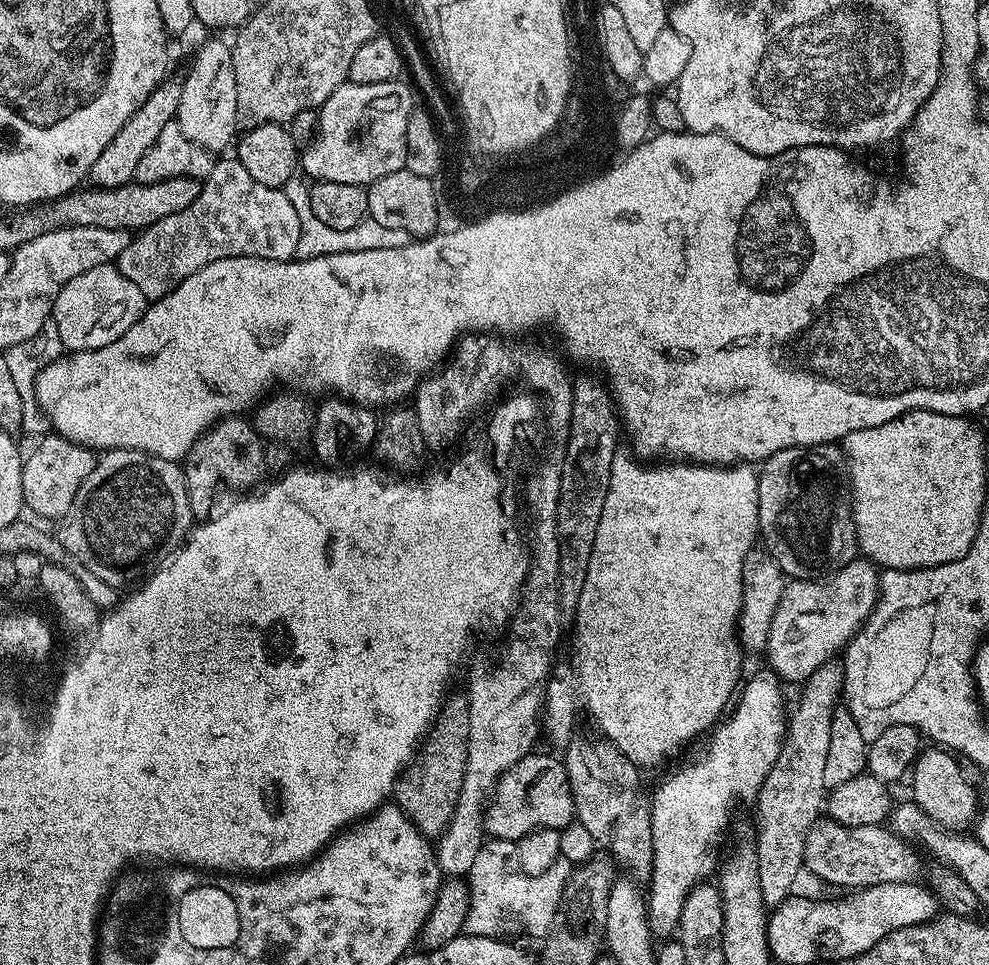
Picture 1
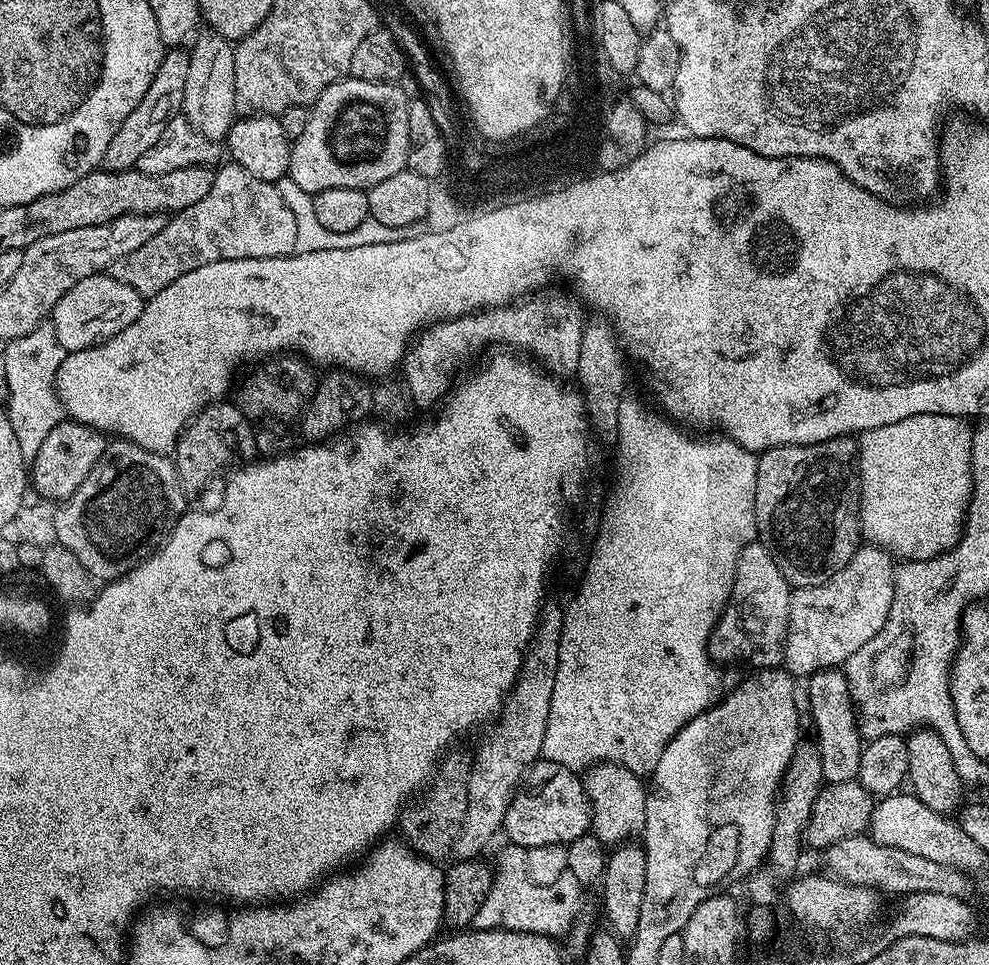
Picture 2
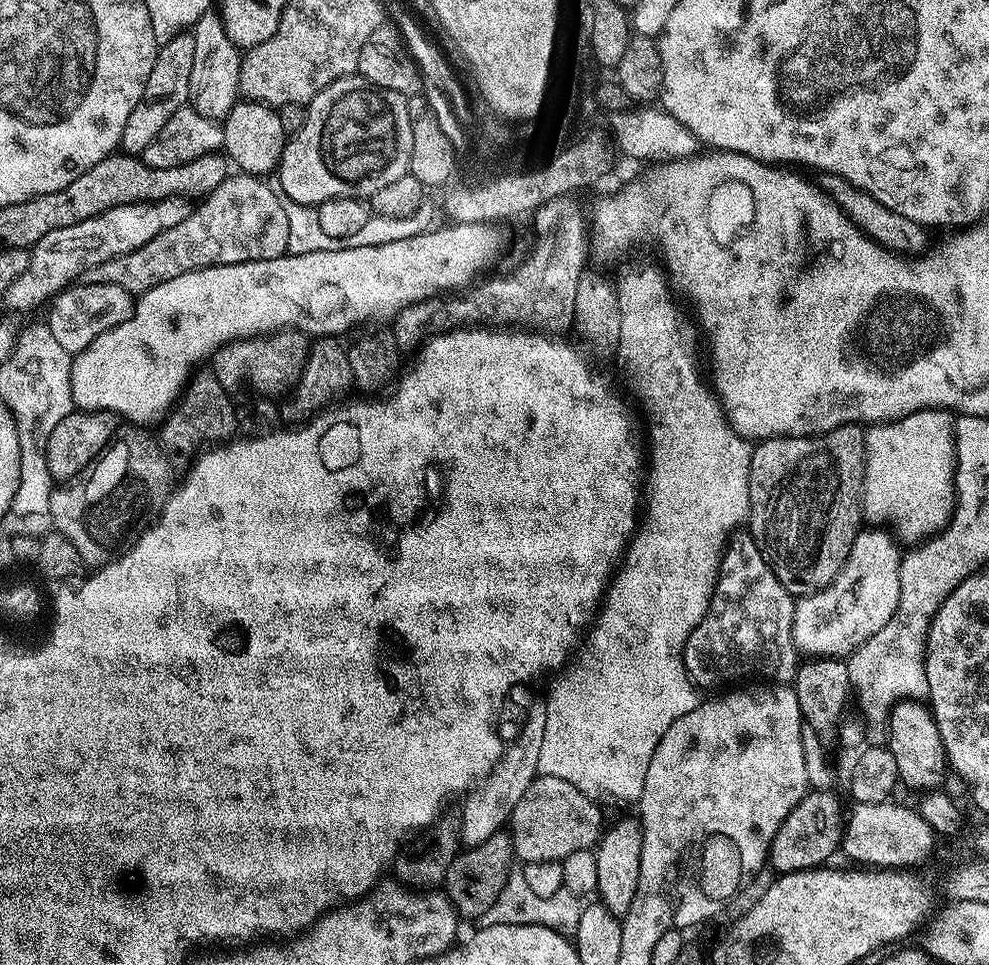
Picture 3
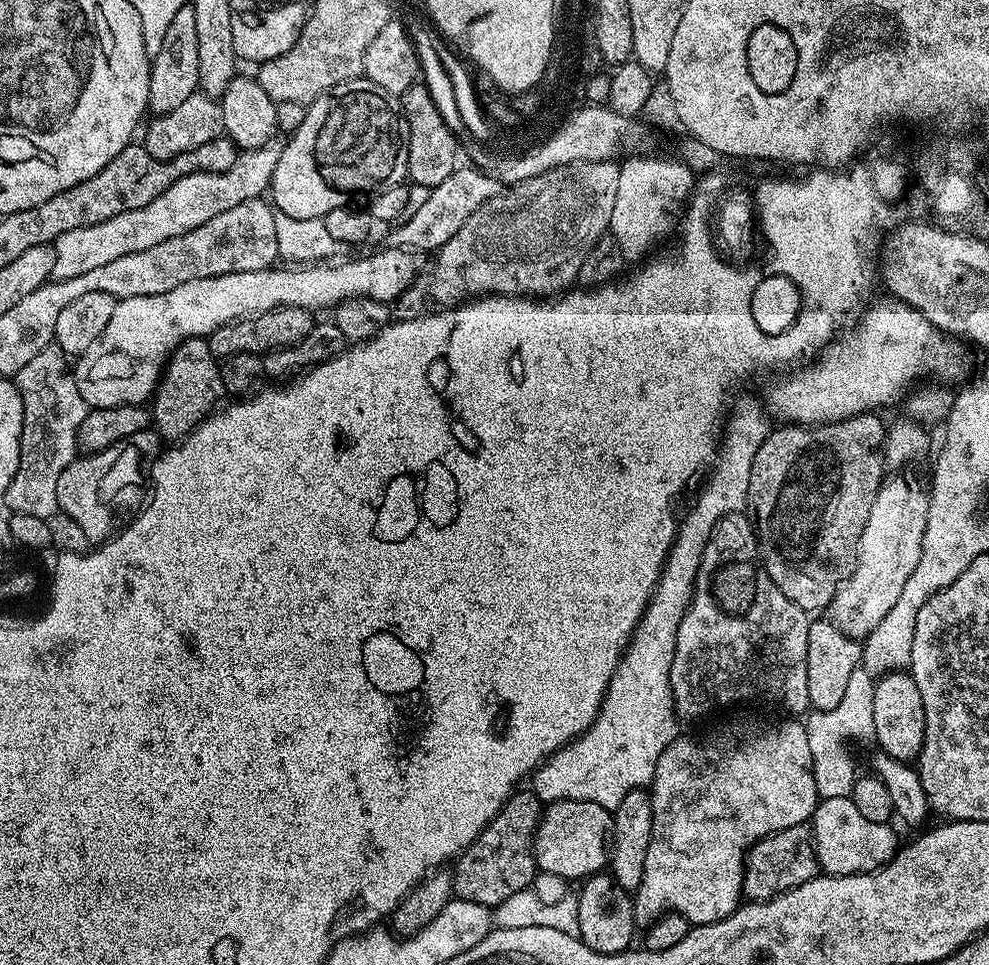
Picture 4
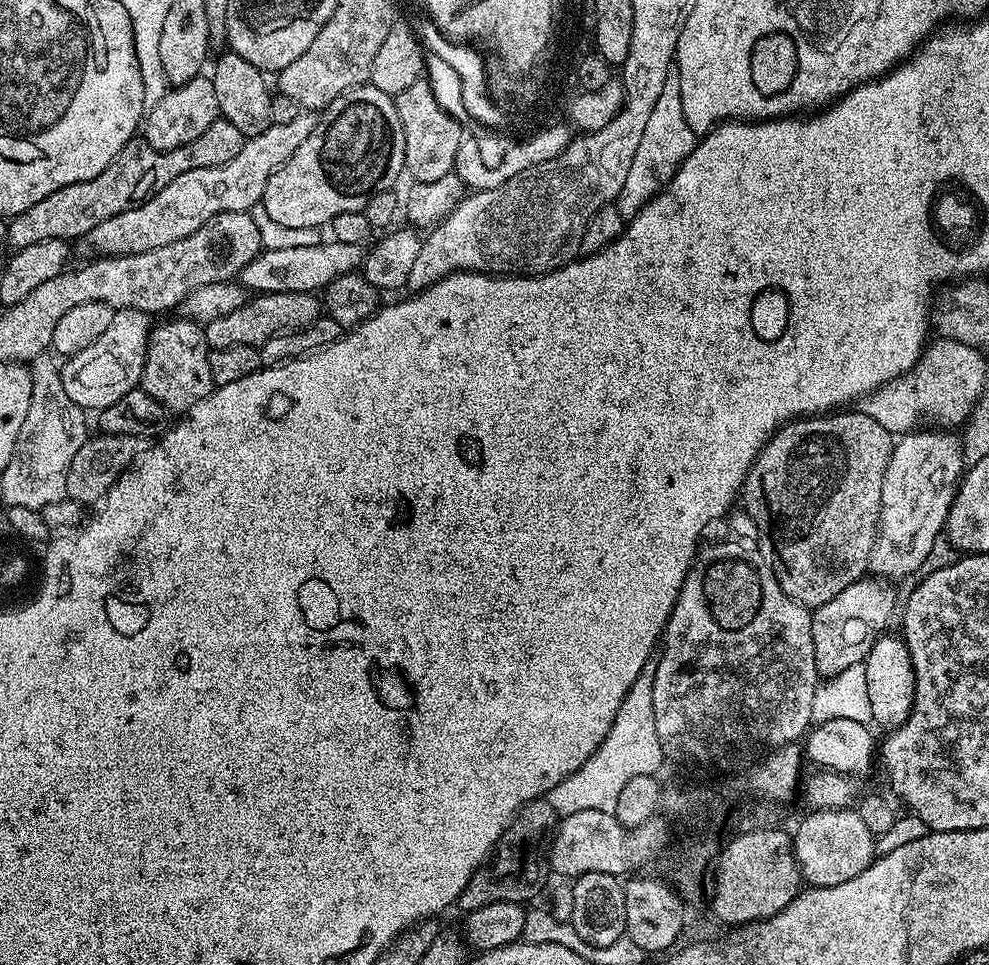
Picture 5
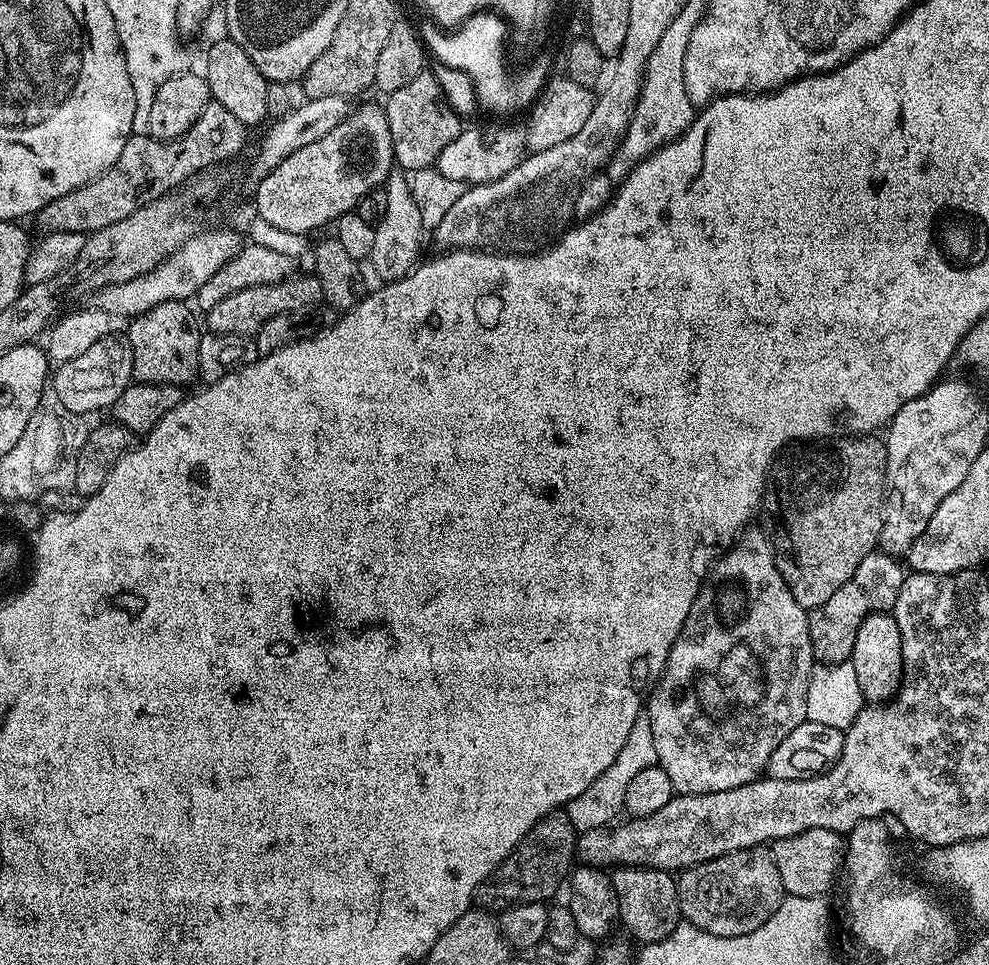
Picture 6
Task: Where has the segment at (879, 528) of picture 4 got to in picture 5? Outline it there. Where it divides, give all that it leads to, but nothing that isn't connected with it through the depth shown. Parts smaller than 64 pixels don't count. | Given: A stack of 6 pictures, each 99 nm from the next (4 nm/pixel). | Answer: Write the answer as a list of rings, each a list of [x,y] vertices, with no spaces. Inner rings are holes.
[[[920,431],[906,432],[895,441],[882,478],[880,529],[876,532],[868,566],[877,577],[892,582],[918,571],[927,562],[936,535],[945,531],[948,511],[966,468],[964,446],[955,431]]]

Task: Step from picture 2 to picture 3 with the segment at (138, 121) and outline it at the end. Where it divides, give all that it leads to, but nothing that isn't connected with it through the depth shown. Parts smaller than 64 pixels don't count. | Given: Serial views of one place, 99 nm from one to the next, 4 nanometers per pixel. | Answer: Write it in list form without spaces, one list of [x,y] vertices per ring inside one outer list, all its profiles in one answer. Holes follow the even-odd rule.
[[[191,31],[179,32],[170,42],[159,45],[154,70],[144,83],[144,99],[130,110],[130,119],[126,121],[126,130],[122,130],[120,148],[128,154],[143,154],[146,146],[158,138],[162,126],[174,115],[174,110],[189,103],[190,69],[194,66],[194,38]]]

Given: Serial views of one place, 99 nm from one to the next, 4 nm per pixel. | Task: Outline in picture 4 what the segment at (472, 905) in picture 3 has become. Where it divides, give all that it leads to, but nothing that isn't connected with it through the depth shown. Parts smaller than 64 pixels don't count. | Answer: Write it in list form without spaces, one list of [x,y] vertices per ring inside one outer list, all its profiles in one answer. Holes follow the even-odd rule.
[[[531,790],[513,792],[500,807],[498,815],[481,830],[476,841],[465,848],[455,861],[452,872],[453,893],[459,899],[495,909],[511,895],[531,889],[538,873],[534,841],[541,815],[542,801]]]

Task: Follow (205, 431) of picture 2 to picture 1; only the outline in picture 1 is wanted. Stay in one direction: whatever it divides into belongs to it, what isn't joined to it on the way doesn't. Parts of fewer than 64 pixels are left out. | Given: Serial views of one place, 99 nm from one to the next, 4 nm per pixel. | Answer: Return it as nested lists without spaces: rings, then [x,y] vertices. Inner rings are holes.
[[[240,416],[221,418],[218,423],[213,424],[203,436],[196,439],[194,446],[182,461],[190,506],[194,510],[200,510],[203,504],[210,503],[212,488],[218,487],[219,484],[225,484],[228,488],[255,489],[252,487],[266,476],[265,447],[260,433]]]

